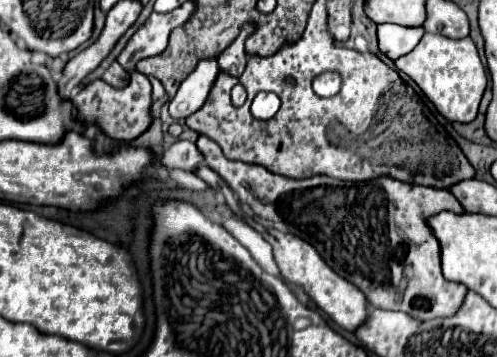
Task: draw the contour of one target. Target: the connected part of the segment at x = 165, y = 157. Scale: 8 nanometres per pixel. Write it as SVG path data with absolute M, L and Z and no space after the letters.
M175 141L169 149L163 151L159 163L165 165L167 169L179 167L179 169L187 169L193 171L199 163L203 161L203 157L199 155L197 147L191 145L191 141Z

